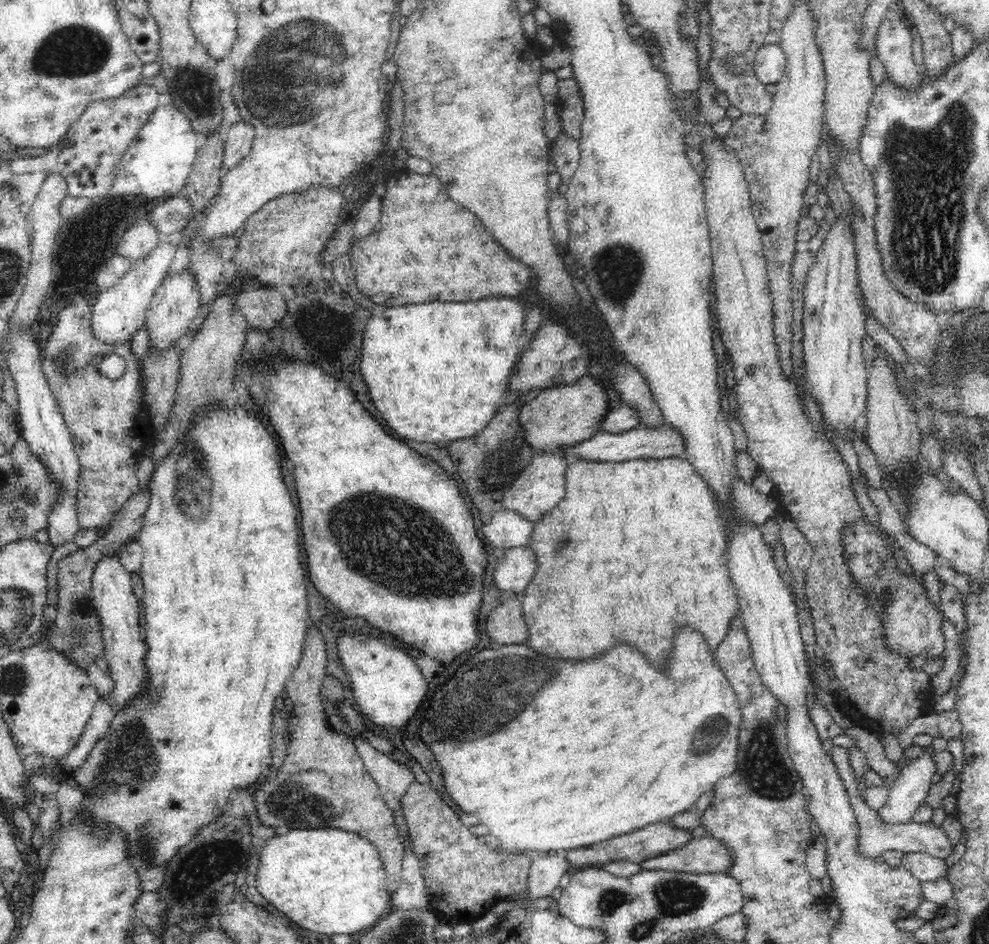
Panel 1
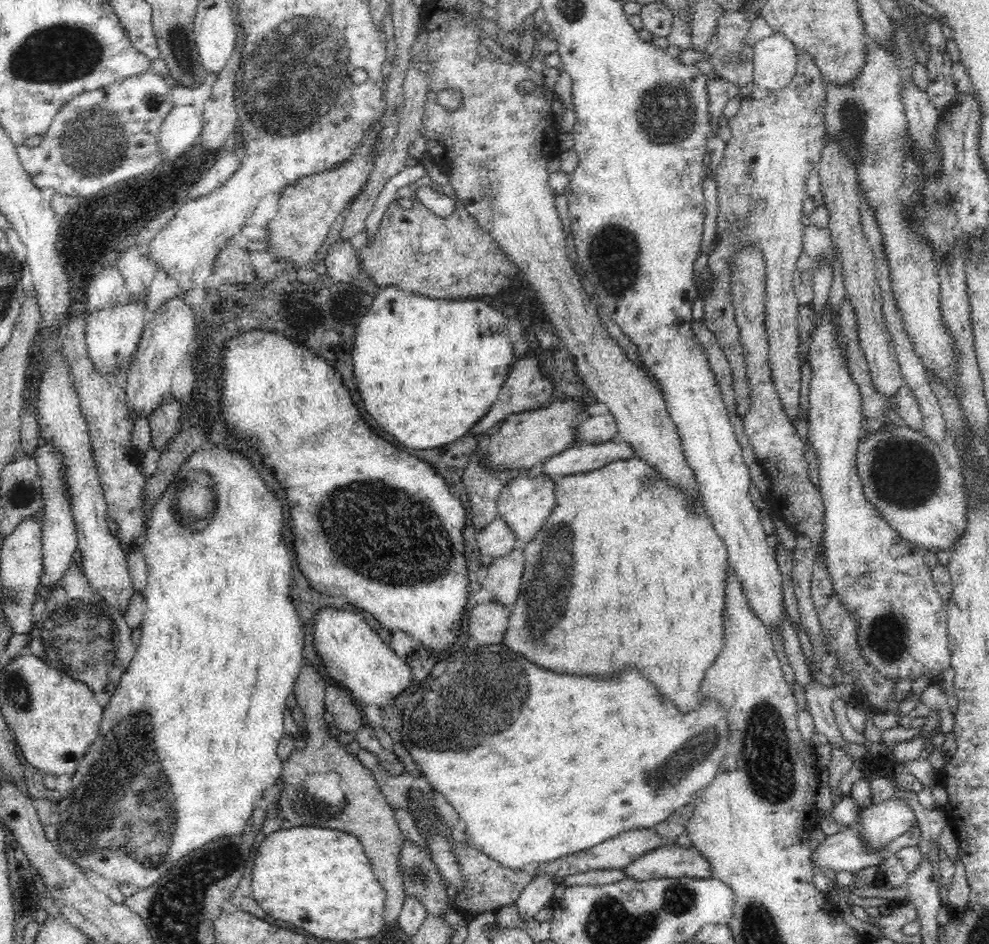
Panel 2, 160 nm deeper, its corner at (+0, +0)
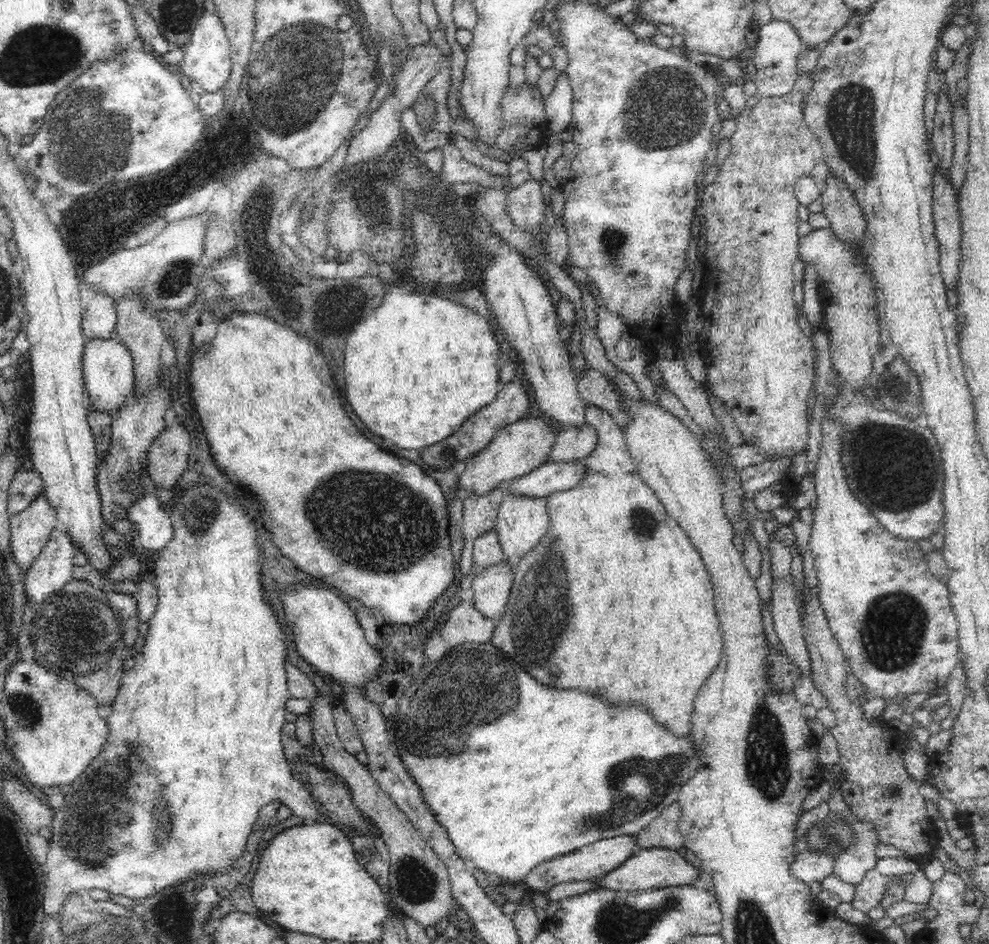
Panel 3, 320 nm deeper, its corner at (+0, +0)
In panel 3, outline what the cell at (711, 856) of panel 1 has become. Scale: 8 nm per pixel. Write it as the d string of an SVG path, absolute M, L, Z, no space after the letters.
M668 848L641 849L632 855L624 864L611 870L600 878L598 889L612 891L644 891L668 886L690 885L698 879L698 869L692 865L690 857L682 857L678 850Z

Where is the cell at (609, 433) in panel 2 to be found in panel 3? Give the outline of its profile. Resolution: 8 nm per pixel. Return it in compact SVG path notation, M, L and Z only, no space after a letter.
M591 424L580 428L566 428L558 433L545 462L575 462L586 458L597 445L599 436Z

